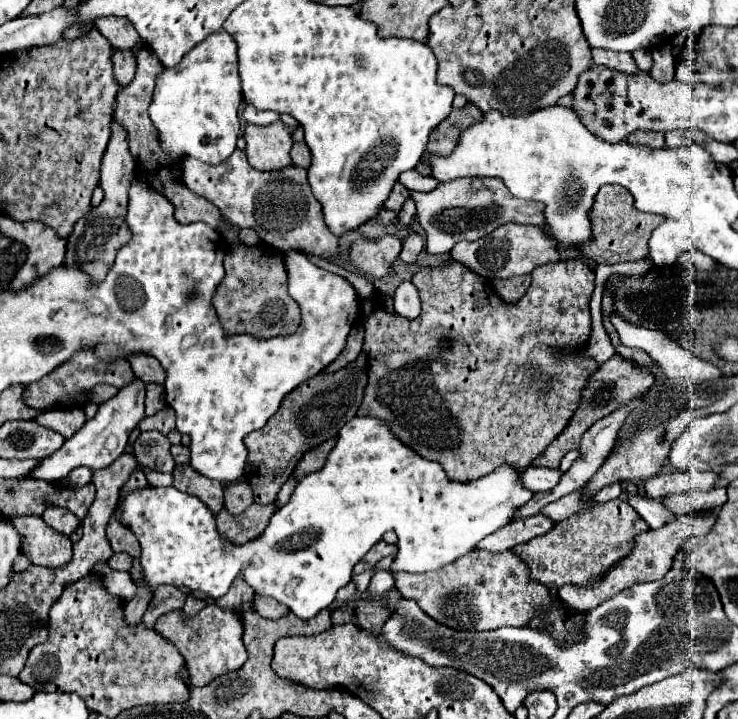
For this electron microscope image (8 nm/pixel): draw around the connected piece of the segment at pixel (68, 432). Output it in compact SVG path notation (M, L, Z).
M71 408L71 410L49 410L41 412L35 422L41 426L47 426L55 432L59 432L63 438L73 436L83 424L85 424L85 412L81 408Z

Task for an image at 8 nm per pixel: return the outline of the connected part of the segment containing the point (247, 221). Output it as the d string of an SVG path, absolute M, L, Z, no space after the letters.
M235 150L217 166L185 158L183 184L213 202L225 220L239 228L257 230L259 238L277 250L303 250L321 258L337 256L337 236L331 234L323 220L321 204L307 182L307 170L299 166L289 166L285 172L259 172L251 168L243 150Z

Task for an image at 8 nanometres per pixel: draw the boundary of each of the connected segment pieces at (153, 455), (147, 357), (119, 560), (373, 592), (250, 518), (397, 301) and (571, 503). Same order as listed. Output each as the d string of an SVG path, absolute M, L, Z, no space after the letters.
M153 430L153 432L141 432L135 440L135 458L139 466L151 468L157 472L173 472L175 462L169 452L169 440L165 434Z
M133 352L127 360L129 360L129 364L131 364L137 378L145 380L147 384L149 382L163 384L165 372L163 372L161 364L157 362L157 358L153 358L151 354L145 354L145 352Z
M115 552L111 558L109 558L109 564L111 568L115 570L127 570L133 566L133 556L127 556L125 552Z
M373 570L367 594L369 596L387 596L391 590L395 588L395 578L391 574L391 570Z
M275 502L271 506L251 504L239 516L233 516L227 512L227 508L223 508L221 514L217 514L217 528L233 544L245 544L247 540L251 540L263 532L263 528L269 524L275 510L277 510Z
M401 282L395 290L393 296L393 304L397 314L405 316L405 318L417 318L421 312L421 302L419 302L419 294L417 288L411 282Z
M579 492L567 494L567 496L563 496L563 498L547 504L541 512L549 514L553 520L561 522L561 520L565 520L565 518L569 518L569 516L573 516L573 514L579 512L579 508L575 508L575 504L579 504Z

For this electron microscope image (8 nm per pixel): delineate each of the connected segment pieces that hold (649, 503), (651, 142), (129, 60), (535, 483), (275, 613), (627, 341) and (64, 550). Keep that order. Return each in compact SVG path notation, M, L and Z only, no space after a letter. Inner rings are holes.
M629 496L629 502L651 528L663 528L673 520L673 514L657 500L651 500L645 496Z
M633 132L631 136L627 136L627 142L637 146L647 146L653 150L659 150L665 146L661 132Z
M113 48L113 74L115 74L115 80L121 84L121 86L127 86L133 76L135 76L135 68L137 68L137 60L133 56L131 50L123 52L123 50L117 50Z
M529 466L527 470L521 472L521 484L531 492L545 492L555 488L559 478L561 478L559 470L541 468L541 466Z
M255 596L253 606L263 618L269 618L269 620L279 620L281 616L285 616L289 612L287 606L279 604L275 598L265 598L265 596Z
M613 312L609 314L609 320L611 320L611 324L617 328L621 342L623 342L625 346L629 346L629 348L641 348L641 350L645 350L653 360L659 362L659 366L663 368L663 374L665 374L667 378L715 380L715 378L721 376L721 372L719 372L717 366L713 366L711 362L705 362L705 360L693 356L689 350L685 350L685 348L679 346L679 344L671 344L661 332L647 330L647 328L639 328L639 326L635 326L635 324L631 324L631 322L627 322L627 320L623 320L621 316L617 316L617 314L613 314Z
M15 516L11 518L17 532L21 532L23 552L29 556L31 564L57 568L71 560L73 542L69 536L53 530L39 516Z

